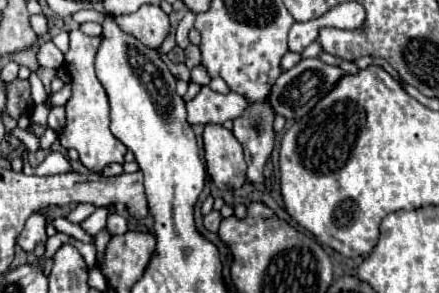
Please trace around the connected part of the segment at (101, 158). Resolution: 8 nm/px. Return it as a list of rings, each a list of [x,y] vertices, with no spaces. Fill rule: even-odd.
[[[81,30],[71,32],[71,46],[69,52],[65,54],[65,64],[67,72],[73,80],[73,94],[65,104],[67,110],[67,126],[63,134],[59,136],[59,142],[63,148],[75,148],[79,152],[79,160],[85,168],[93,172],[101,172],[107,164],[111,162],[123,162],[127,154],[127,146],[119,142],[111,130],[109,130],[109,100],[105,94],[105,88],[95,76],[93,60],[97,54],[101,38],[93,38],[83,34]]]

